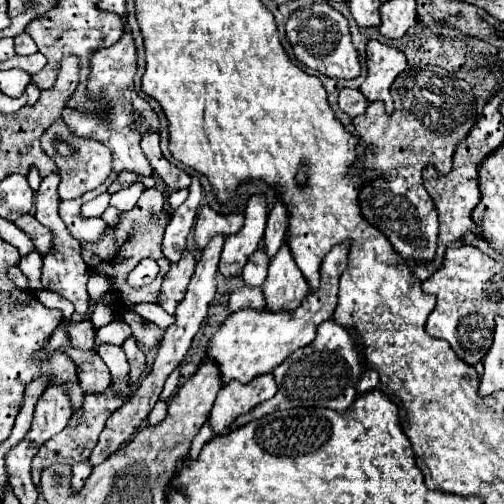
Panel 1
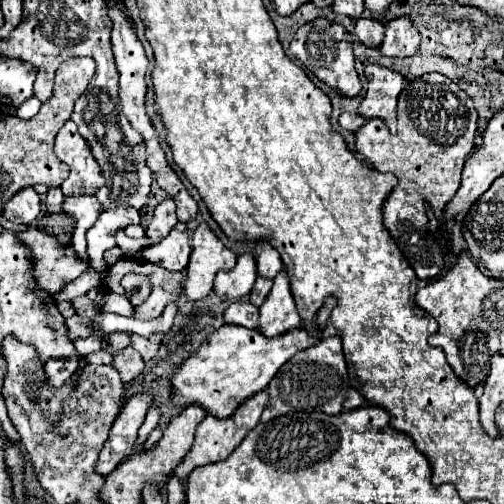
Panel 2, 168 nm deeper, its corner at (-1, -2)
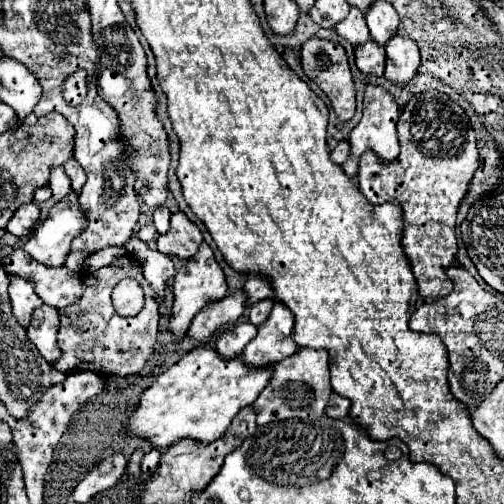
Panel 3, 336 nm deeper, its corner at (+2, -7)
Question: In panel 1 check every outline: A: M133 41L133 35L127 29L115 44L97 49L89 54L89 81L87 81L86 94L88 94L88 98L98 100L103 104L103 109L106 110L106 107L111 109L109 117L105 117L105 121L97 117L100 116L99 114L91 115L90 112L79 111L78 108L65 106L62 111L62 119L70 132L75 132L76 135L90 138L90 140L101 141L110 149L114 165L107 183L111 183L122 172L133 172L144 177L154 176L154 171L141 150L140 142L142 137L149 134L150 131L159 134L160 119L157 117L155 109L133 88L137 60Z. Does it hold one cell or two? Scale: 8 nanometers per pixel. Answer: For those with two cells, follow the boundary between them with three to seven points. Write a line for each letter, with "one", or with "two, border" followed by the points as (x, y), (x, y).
A: one

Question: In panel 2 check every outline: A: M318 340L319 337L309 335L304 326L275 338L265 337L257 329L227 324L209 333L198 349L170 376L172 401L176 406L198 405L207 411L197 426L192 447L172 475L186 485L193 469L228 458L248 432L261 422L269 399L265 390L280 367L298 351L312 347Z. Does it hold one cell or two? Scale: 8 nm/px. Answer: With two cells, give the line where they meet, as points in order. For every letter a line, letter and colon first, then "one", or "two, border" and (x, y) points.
A: two, border (264, 390), (249, 396), (226, 418), (217, 418), (209, 413), (207, 414)

